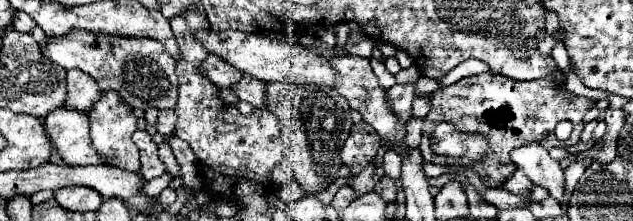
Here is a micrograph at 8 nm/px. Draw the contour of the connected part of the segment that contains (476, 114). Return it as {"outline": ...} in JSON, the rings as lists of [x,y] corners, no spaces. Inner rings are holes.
{"outline":[[[493,72],[461,78],[457,84],[449,88],[439,88],[429,94],[431,101],[430,110],[426,116],[427,122],[433,122],[433,124],[451,122],[451,124],[457,124],[457,128],[461,130],[483,134],[491,142],[491,156],[485,158],[483,162],[475,162],[471,168],[489,180],[489,188],[499,188],[499,184],[515,172],[515,166],[509,158],[513,148],[523,146],[525,142],[541,142],[545,144],[547,150],[551,150],[555,146],[567,148],[581,140],[581,132],[585,126],[583,122],[585,112],[591,110],[597,104],[597,100],[575,96],[569,90],[557,92],[555,90],[557,84],[565,84],[563,74],[555,78],[545,76],[531,82],[519,82]],[[561,118],[573,122],[573,134],[567,142],[559,142],[553,134],[555,124]]]}

